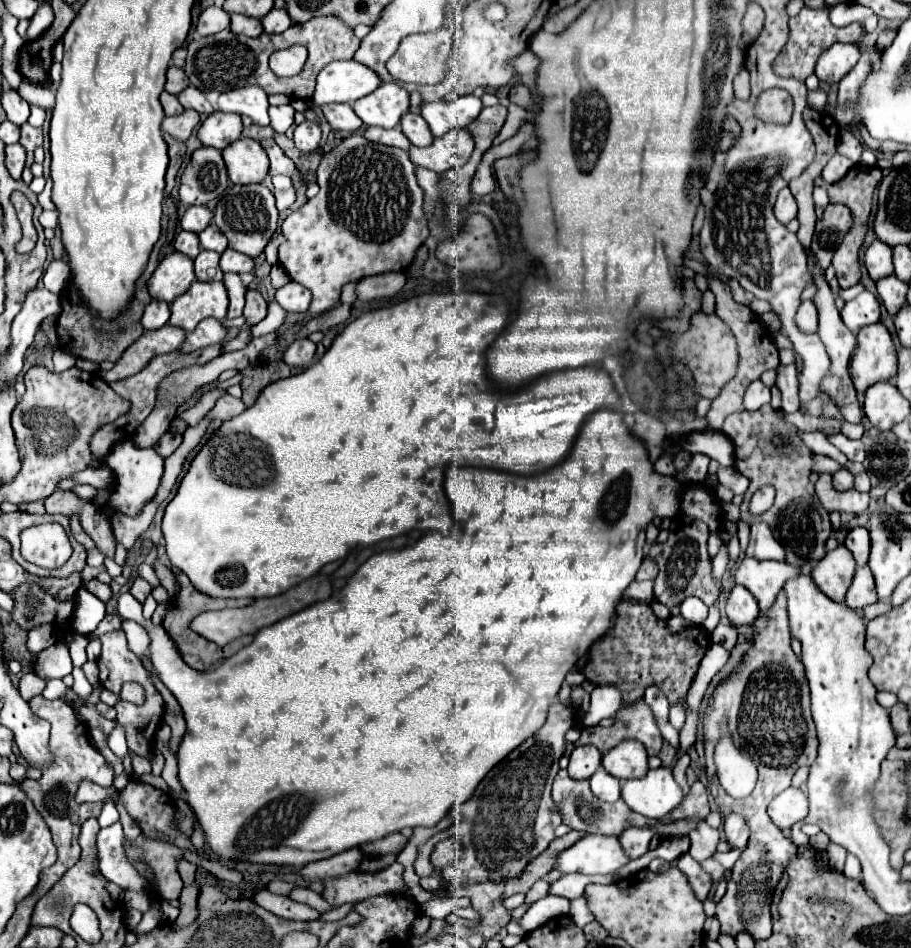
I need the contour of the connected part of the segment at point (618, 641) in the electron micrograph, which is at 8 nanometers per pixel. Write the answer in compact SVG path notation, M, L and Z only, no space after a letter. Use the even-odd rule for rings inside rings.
M625 598L617 606L617 624L613 632L599 640L597 646L591 646L587 662L579 668L579 672L595 686L617 686L625 706L639 702L645 688L657 686L671 706L681 702L683 708L687 708L687 692L709 644L711 638L703 626L689 626L675 634L669 630L667 620L659 620L655 616L649 604Z

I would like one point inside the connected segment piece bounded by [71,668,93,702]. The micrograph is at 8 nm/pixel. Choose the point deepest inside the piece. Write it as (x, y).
(81, 687)

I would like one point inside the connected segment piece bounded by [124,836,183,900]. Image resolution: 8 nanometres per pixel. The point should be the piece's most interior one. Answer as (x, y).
(163, 858)

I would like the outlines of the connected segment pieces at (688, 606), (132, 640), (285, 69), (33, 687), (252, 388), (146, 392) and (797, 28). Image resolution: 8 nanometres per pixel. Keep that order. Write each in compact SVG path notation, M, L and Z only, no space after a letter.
M695 596L687 598L679 608L681 608L681 616L685 620L689 620L689 622L703 624L703 620L707 618L707 606L699 598L695 598Z
M127 620L127 622L123 622L123 630L125 630L125 634L127 634L127 640L129 640L129 648L141 658L141 656L145 656L145 658L151 658L149 656L149 634L147 634L147 630L141 626L141 624L137 624L137 622L131 622L131 620Z
M291 46L287 50L279 50L269 58L269 68L279 77L291 77L303 69L308 52L303 46Z
M29 672L29 674L25 674L21 680L19 680L19 692L21 692L21 698L23 700L31 700L31 698L35 698L35 696L39 696L41 692L43 692L43 688L45 688L45 680L41 680L37 674L33 674L33 672Z
M283 360L279 362L271 362L271 364L265 364L261 368L255 368L255 366L249 366L245 368L241 374L243 374L243 382L241 382L241 388L243 388L243 402L245 406L251 406L259 392L269 386L271 382L279 380L279 378L287 378L291 376L295 370L291 366L287 366Z
M215 344L212 346L205 347L203 349L197 350L190 354L183 354L179 350L175 352L169 352L169 354L161 354L161 356L155 356L141 372L137 372L135 376L129 376L125 380L117 380L117 382L111 382L111 388L125 400L131 402L131 410L127 412L125 416L125 422L127 422L127 430L131 428L137 428L153 410L155 406L155 392L157 392L157 384L171 372L179 370L179 368L187 368L187 366L193 366L193 364L203 365L222 353L223 346L220 344Z
M803 8L795 18L789 20L791 26L791 38L787 42L787 46L781 50L781 54L775 58L773 62L773 70L775 74L783 76L783 78L795 78L795 80L805 80L807 76L813 74L815 70L815 62L817 58L835 42L849 42L849 44L857 44L863 36L863 28L859 22L853 22L845 28L837 28L829 22L829 8Z

